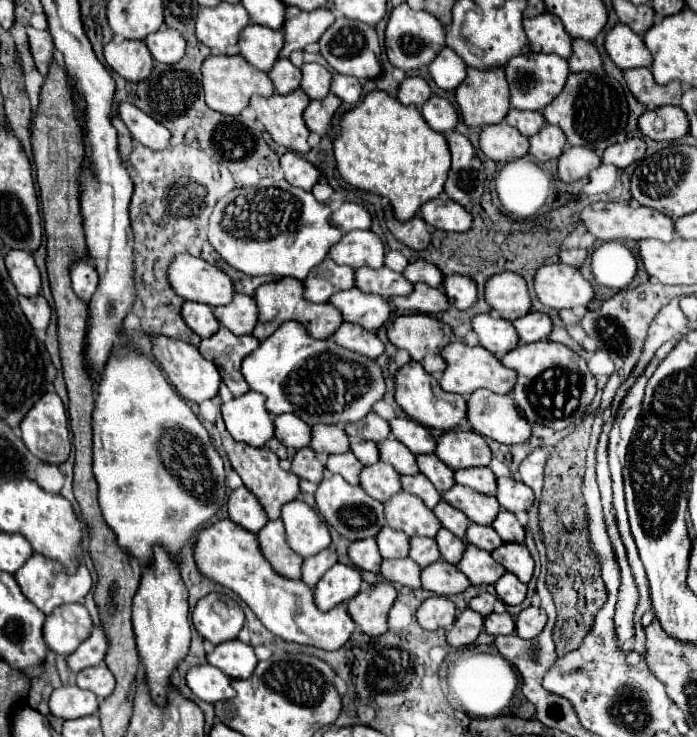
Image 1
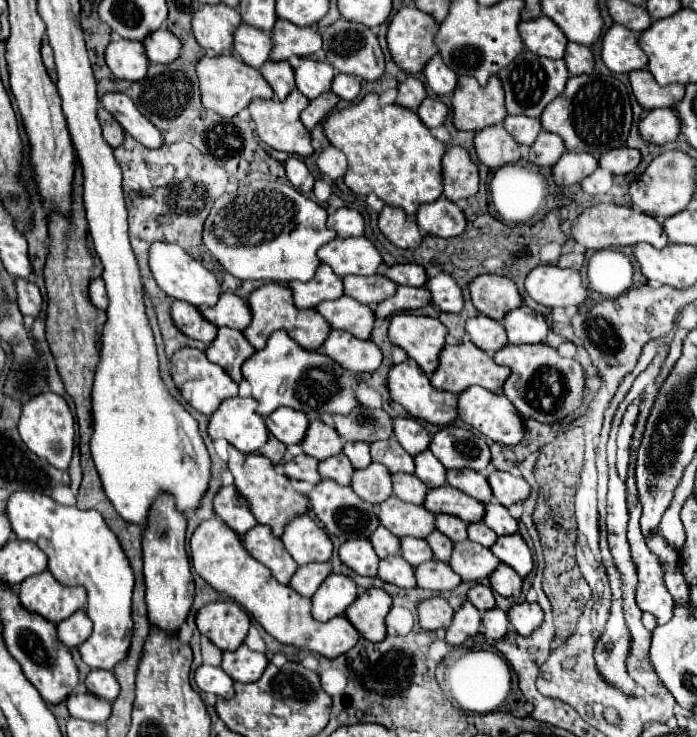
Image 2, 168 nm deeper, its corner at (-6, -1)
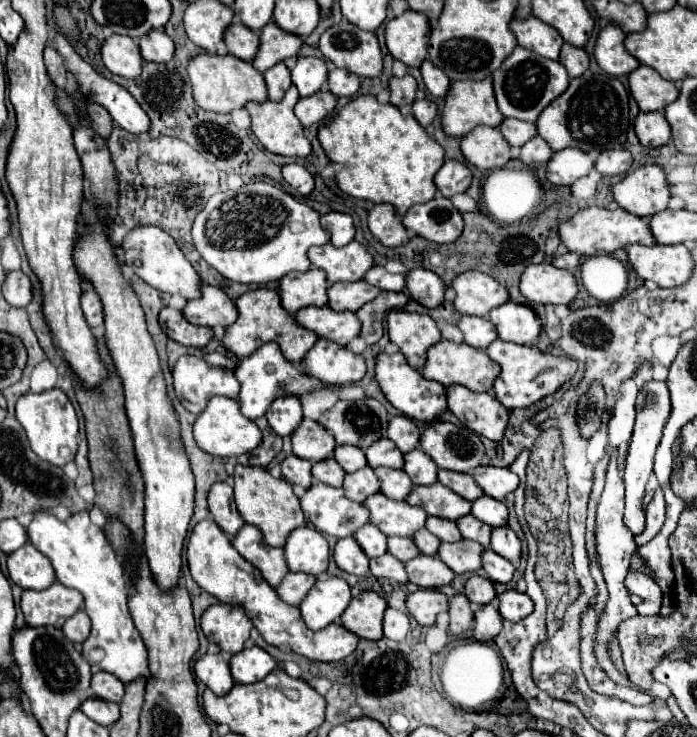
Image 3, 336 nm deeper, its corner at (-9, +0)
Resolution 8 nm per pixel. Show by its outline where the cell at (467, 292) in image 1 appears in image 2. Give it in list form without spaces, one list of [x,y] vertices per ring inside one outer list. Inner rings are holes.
[[[438,274],[428,280],[428,290],[432,292],[432,304],[436,304],[444,312],[460,312],[464,308],[462,288],[456,286],[454,278],[448,274]]]

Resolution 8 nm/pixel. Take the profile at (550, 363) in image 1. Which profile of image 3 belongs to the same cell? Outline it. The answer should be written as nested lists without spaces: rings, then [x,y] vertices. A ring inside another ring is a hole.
[[[495,339],[487,347],[487,355],[497,361],[501,367],[499,377],[493,383],[493,395],[507,407],[507,409],[517,409],[517,407],[529,407],[541,397],[555,393],[567,379],[571,379],[577,371],[577,363],[565,355],[551,355],[543,353],[535,347],[523,347],[523,345],[513,345]]]

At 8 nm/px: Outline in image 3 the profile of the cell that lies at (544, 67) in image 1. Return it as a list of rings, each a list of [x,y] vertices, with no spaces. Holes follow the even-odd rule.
[[[515,47],[513,53],[493,73],[493,89],[495,89],[499,111],[505,117],[513,117],[529,123],[535,123],[539,113],[555,97],[559,97],[567,89],[567,85],[569,85],[569,75],[559,61],[545,59],[523,47]]]

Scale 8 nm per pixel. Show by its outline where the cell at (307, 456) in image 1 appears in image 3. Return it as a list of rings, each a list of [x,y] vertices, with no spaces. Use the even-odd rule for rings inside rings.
[[[289,455],[281,461],[281,473],[283,473],[285,481],[289,481],[291,485],[299,485],[303,489],[307,489],[313,483],[311,463],[305,459],[299,459],[295,455]]]

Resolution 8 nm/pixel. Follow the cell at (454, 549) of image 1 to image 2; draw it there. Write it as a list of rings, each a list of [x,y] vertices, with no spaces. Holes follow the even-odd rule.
[[[434,530],[426,540],[434,552],[434,558],[438,558],[440,562],[448,562],[448,558],[452,556],[452,546],[454,546],[452,540],[448,536],[440,534],[438,530]]]

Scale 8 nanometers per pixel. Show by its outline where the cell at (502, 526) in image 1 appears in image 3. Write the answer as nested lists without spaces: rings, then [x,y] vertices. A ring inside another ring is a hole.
[[[479,497],[473,501],[471,505],[471,513],[473,517],[477,517],[479,521],[491,525],[491,527],[501,527],[507,525],[507,507],[503,501],[495,501],[493,497]]]

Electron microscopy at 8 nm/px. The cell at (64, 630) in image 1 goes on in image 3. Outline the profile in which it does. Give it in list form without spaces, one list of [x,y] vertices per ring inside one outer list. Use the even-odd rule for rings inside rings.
[[[79,609],[71,619],[65,621],[65,625],[61,629],[63,629],[65,637],[71,639],[73,643],[83,643],[89,637],[89,627],[91,627],[89,615],[83,609]]]

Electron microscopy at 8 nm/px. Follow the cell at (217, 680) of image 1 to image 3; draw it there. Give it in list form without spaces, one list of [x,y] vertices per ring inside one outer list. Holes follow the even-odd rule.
[[[207,653],[197,659],[195,663],[195,675],[215,693],[215,695],[227,695],[233,687],[233,677],[229,671],[227,661],[221,657],[221,653]]]

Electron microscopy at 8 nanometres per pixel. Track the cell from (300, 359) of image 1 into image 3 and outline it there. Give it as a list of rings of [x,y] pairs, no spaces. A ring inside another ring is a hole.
[[[265,343],[261,345],[261,349],[257,349],[253,355],[249,355],[247,359],[237,363],[235,369],[235,377],[241,383],[237,401],[241,407],[241,413],[247,419],[257,419],[261,415],[265,415],[265,411],[269,409],[271,401],[279,395],[301,395],[301,391],[313,391],[313,389],[323,389],[325,385],[313,377],[307,377],[303,373],[303,369],[295,363],[289,363],[281,351],[277,343]]]

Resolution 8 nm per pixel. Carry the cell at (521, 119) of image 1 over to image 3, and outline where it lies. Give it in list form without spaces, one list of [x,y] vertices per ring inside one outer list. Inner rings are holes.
[[[505,119],[499,125],[499,131],[503,133],[505,141],[511,147],[511,156],[513,159],[518,159],[521,147],[537,135],[537,127],[535,123],[525,123],[525,121],[515,121],[515,119]]]

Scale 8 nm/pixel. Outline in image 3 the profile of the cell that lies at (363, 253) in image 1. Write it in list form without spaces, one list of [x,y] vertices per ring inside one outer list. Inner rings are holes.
[[[351,241],[347,247],[333,247],[331,243],[311,247],[307,255],[313,267],[327,273],[329,283],[359,281],[373,267],[373,257],[357,241]]]

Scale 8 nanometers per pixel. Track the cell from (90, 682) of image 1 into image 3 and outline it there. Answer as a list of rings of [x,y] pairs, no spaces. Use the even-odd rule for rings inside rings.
[[[99,671],[93,675],[91,679],[91,691],[95,697],[105,699],[105,701],[115,701],[119,703],[123,699],[125,693],[125,685],[111,673],[107,671]]]

